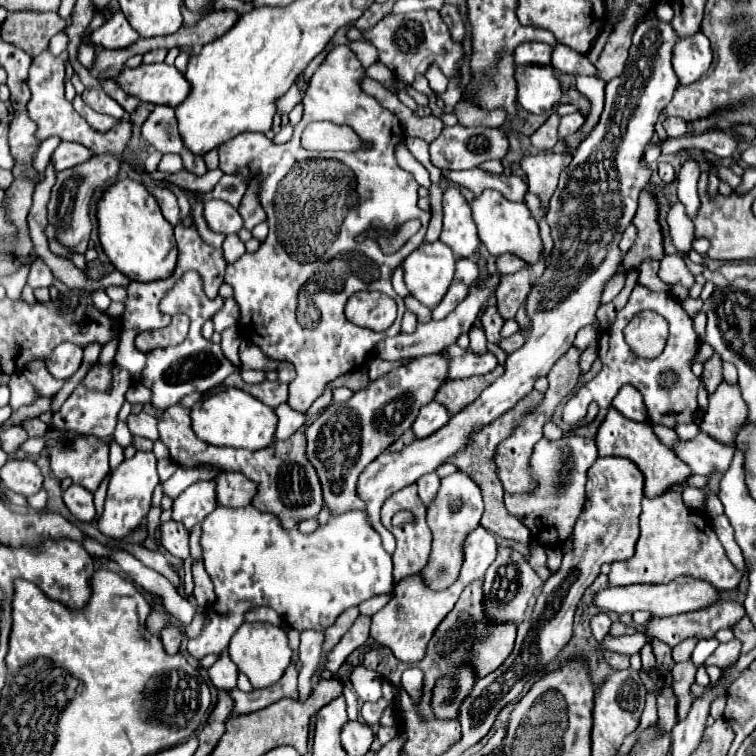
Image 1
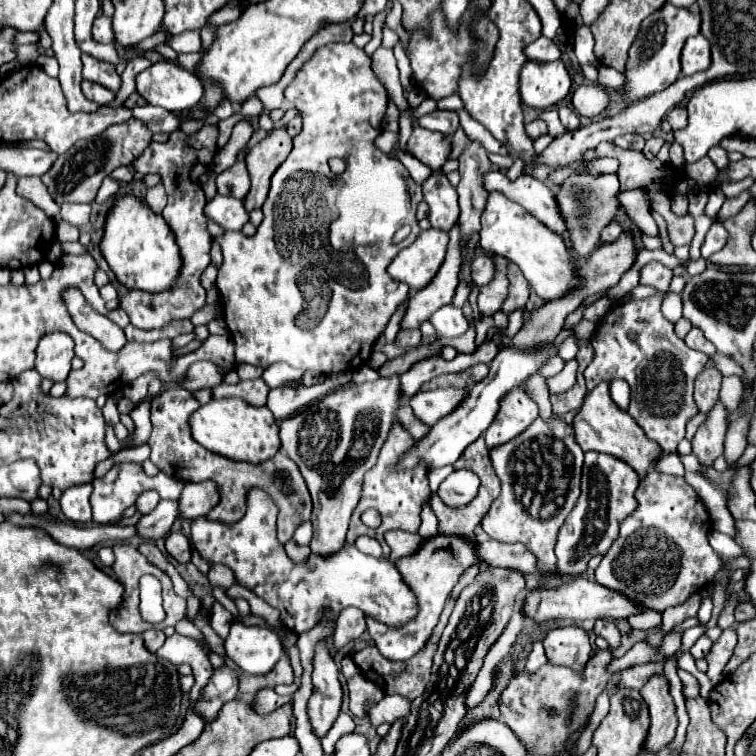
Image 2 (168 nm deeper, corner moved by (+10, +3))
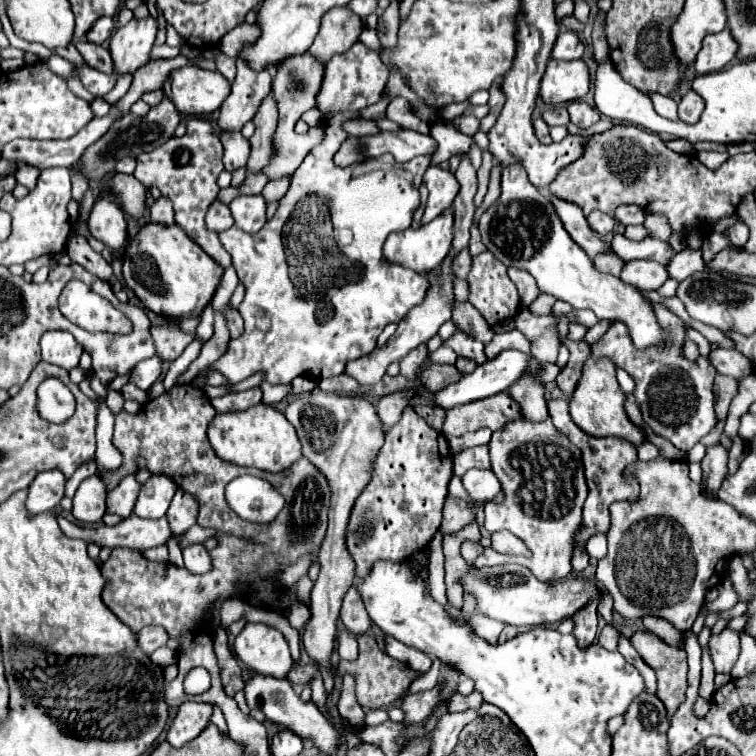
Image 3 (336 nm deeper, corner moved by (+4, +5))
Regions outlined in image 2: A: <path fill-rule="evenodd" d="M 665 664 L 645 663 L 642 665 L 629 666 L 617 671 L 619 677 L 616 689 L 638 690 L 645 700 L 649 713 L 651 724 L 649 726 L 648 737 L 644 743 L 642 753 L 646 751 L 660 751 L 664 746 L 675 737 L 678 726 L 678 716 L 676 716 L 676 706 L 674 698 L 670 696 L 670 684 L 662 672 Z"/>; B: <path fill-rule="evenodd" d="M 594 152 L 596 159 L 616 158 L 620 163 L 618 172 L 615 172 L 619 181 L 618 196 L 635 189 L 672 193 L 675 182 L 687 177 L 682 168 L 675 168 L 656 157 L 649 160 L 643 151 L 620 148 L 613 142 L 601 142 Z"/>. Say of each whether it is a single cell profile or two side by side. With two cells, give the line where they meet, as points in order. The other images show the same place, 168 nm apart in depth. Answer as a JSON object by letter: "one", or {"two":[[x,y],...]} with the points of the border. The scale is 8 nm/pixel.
{"A":{"two":[[660,673],[654,673],[639,688],[639,691]]},"B":"one"}

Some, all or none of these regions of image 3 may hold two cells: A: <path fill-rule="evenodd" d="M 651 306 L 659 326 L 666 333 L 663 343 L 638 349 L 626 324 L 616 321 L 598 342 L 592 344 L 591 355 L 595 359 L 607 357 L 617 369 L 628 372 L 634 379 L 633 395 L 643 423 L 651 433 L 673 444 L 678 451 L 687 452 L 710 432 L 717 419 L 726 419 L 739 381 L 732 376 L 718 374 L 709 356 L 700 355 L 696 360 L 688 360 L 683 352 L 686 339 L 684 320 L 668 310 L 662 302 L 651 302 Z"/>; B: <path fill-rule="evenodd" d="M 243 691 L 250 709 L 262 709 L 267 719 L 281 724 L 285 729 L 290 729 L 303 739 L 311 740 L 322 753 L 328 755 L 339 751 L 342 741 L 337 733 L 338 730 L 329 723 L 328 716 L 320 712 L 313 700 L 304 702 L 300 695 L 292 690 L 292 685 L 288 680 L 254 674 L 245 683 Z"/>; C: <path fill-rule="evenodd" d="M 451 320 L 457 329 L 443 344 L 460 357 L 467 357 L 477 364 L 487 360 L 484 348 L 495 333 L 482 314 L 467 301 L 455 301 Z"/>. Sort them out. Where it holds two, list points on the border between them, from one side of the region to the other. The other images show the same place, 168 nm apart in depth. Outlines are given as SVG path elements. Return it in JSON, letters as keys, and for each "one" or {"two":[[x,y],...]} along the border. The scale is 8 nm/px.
{"A":{"two":[[717,373],[713,378],[711,390],[713,397],[712,407],[717,418]]},"B":"one","C":{"two":[[457,329],[469,333],[484,345]]}}

